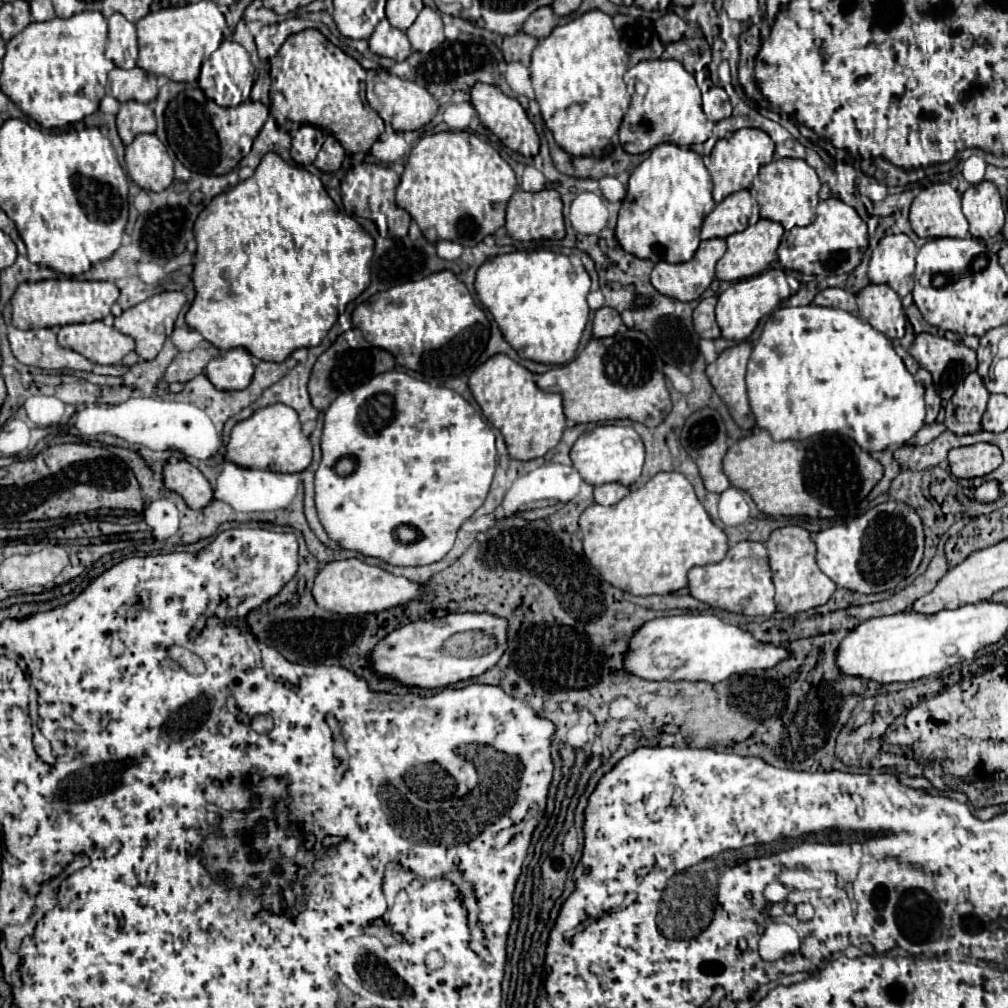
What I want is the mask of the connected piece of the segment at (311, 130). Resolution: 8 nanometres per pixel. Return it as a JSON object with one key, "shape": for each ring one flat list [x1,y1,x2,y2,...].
{"shape":[[301,125,297,135,293,137,291,157,295,159,295,163,307,167,315,161,315,155,319,153,321,145,323,145,321,129,313,127,313,125]]}

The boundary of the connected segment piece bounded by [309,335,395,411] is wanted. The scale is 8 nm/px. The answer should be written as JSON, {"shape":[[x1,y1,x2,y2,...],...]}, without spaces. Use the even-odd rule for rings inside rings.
{"shape":[[343,335,337,337,337,341,325,351,319,355,319,359,315,361,313,365,313,371,311,371,311,379,309,379,309,397,311,397,311,403,317,411,327,411,327,407,331,405,331,401,341,395,341,393,347,393,363,383,367,383,369,379,373,379,375,375,379,373,385,373,385,371,393,371,395,369,395,359,391,353,383,351,383,349,363,349,363,351,357,351,357,349,351,349,345,341]]}

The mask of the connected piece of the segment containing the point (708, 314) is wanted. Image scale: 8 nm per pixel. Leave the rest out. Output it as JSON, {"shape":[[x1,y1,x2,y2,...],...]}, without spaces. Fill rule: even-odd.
{"shape":[[717,297,701,299,701,303,699,303,697,309,693,311,695,331,697,331,699,337,703,337,703,339,717,339,717,337,721,337,719,325,717,325,717,321,715,321,715,303,717,303]]}

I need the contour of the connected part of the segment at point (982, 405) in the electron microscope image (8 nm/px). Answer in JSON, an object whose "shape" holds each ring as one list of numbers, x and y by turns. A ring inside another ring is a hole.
{"shape":[[969,373,945,407,945,427,955,435,975,435,981,431,981,417,987,409,989,391,977,373]]}

